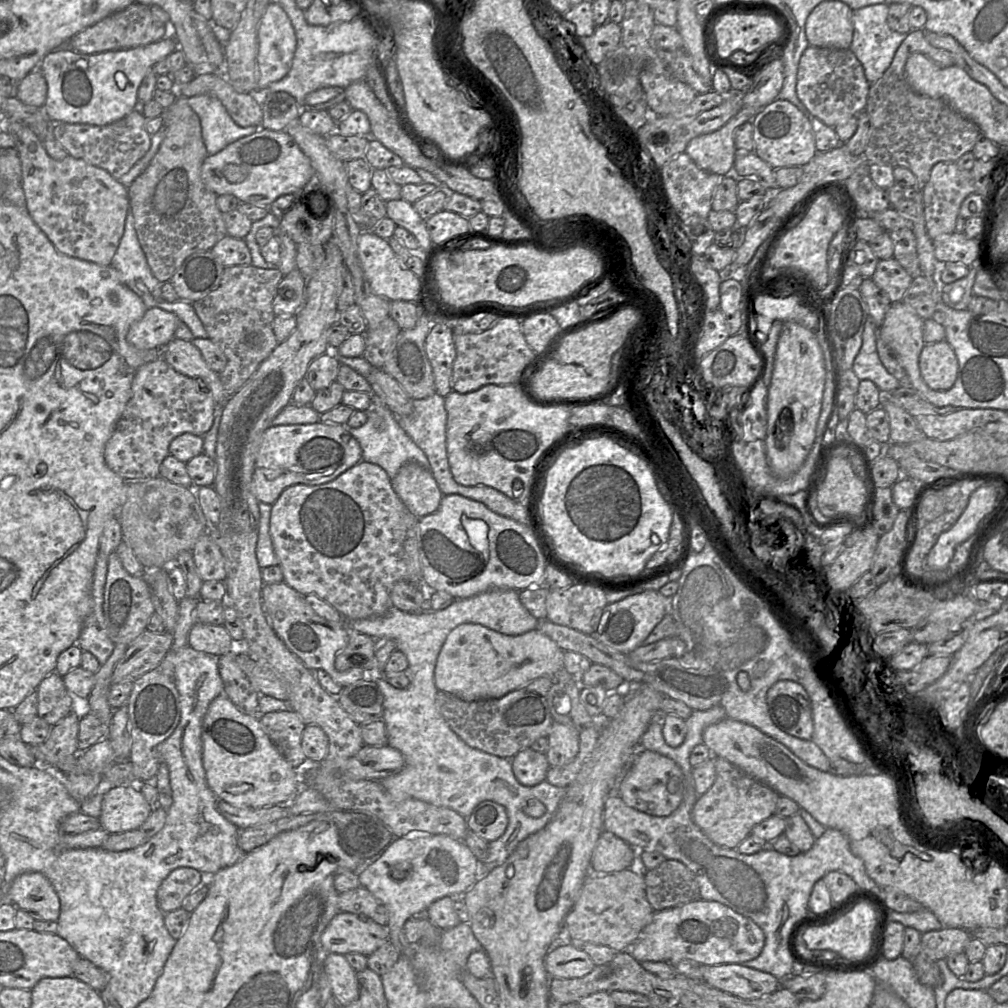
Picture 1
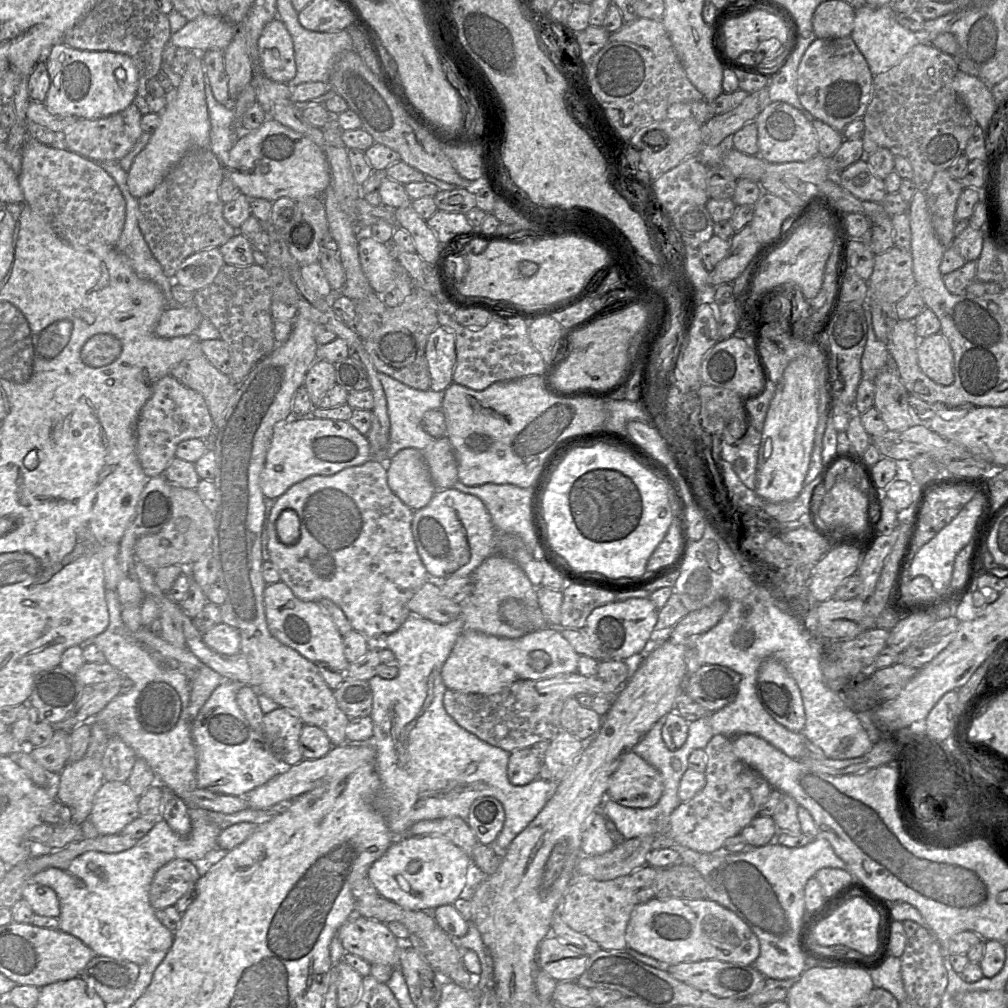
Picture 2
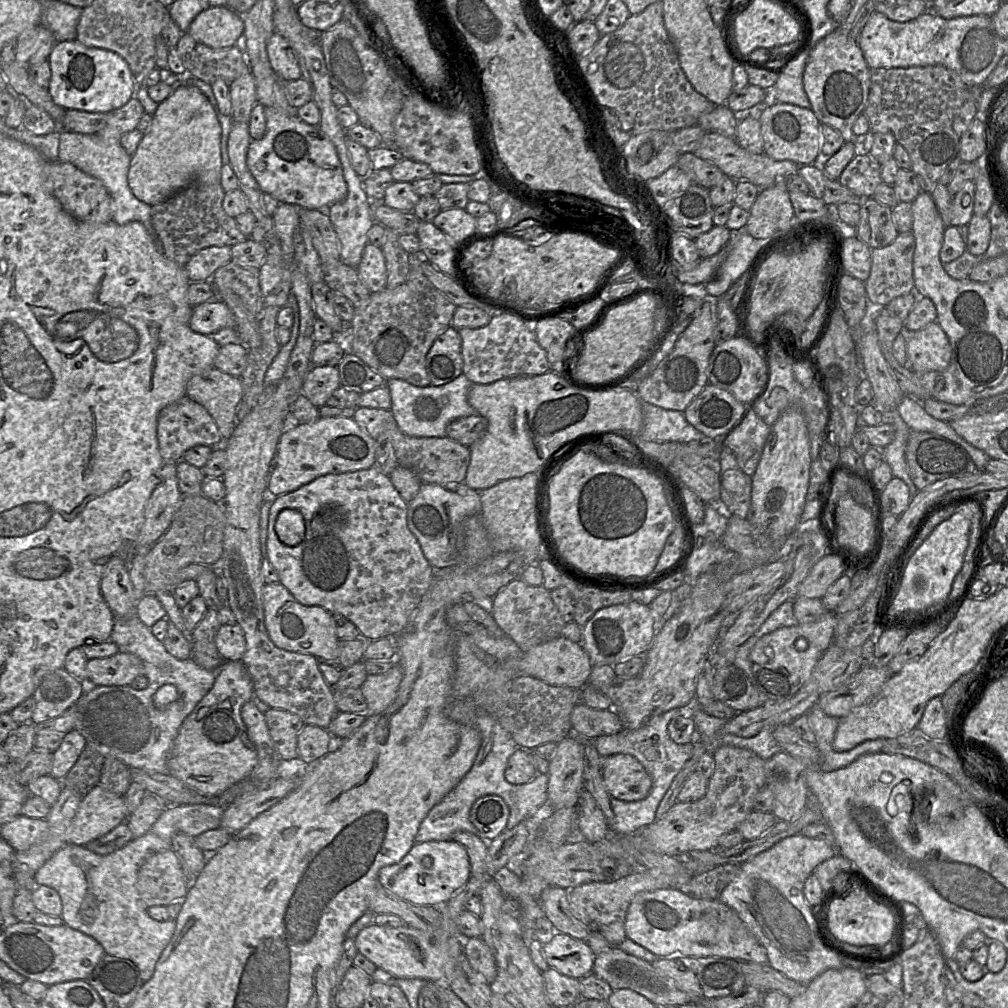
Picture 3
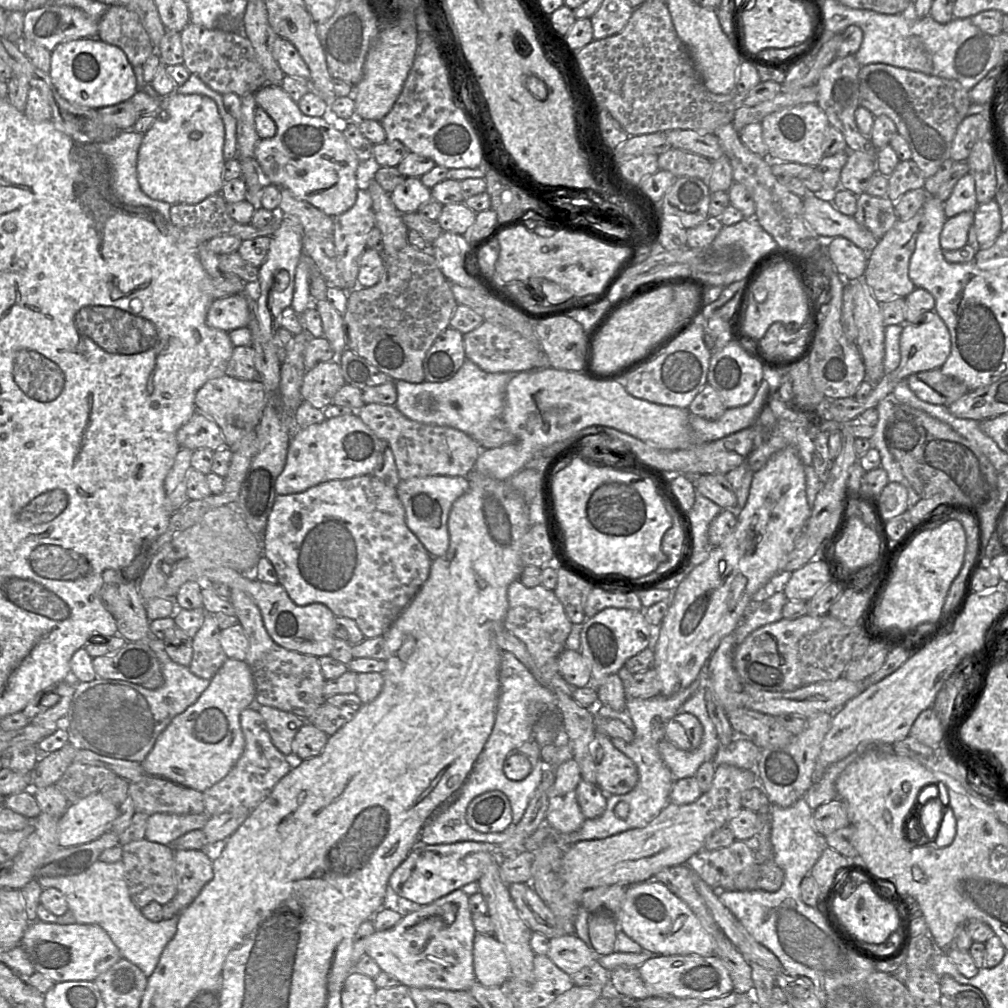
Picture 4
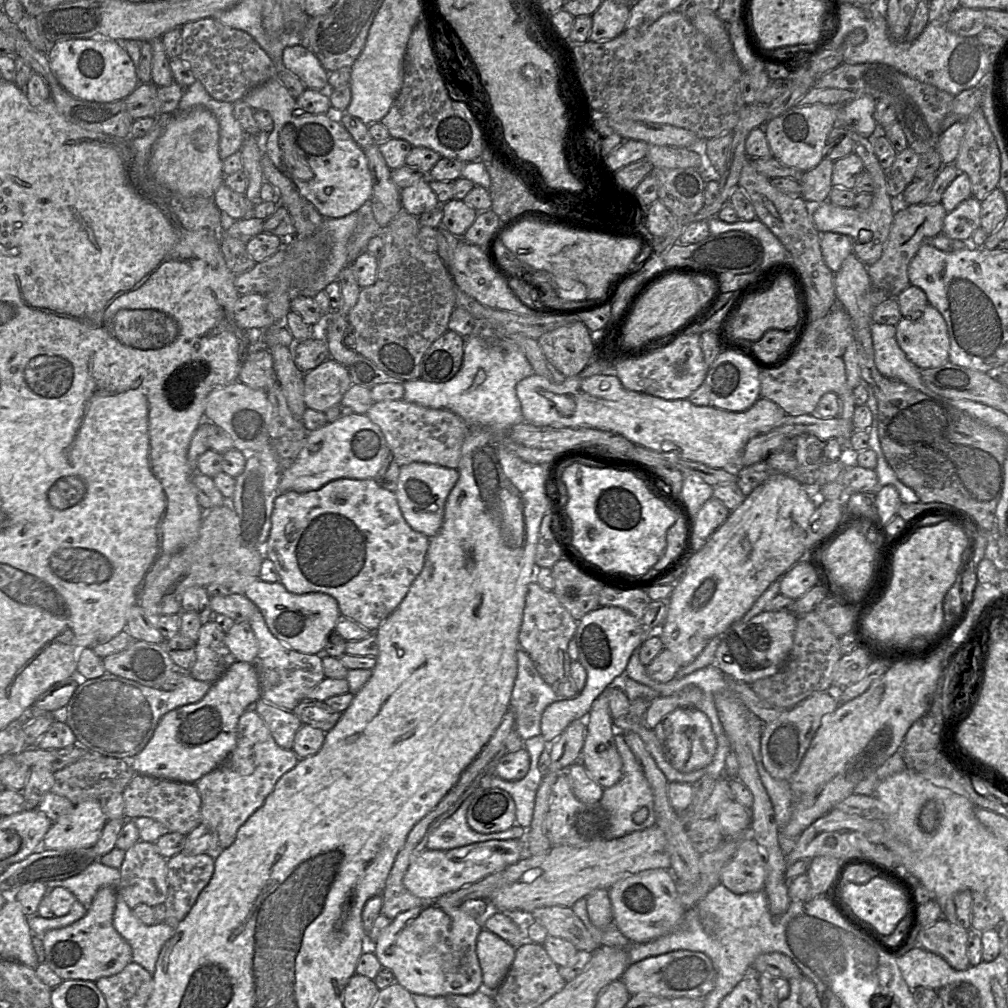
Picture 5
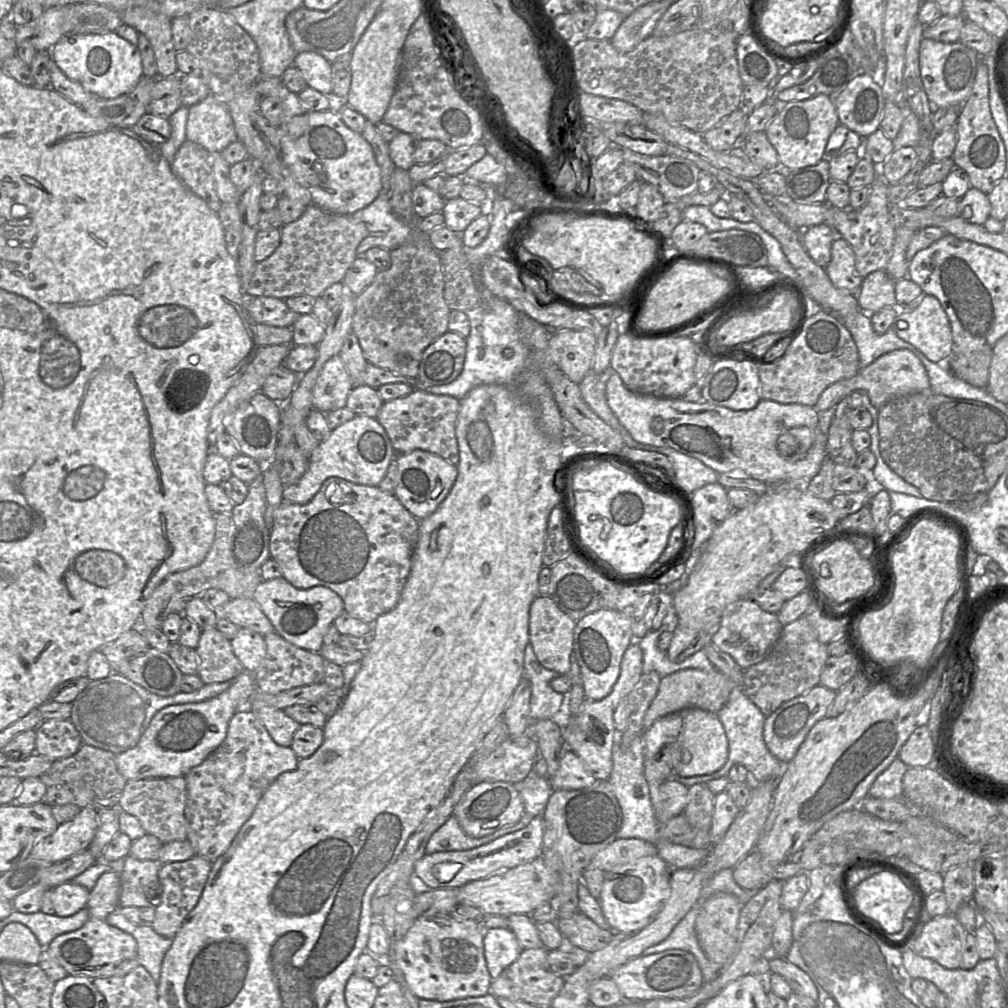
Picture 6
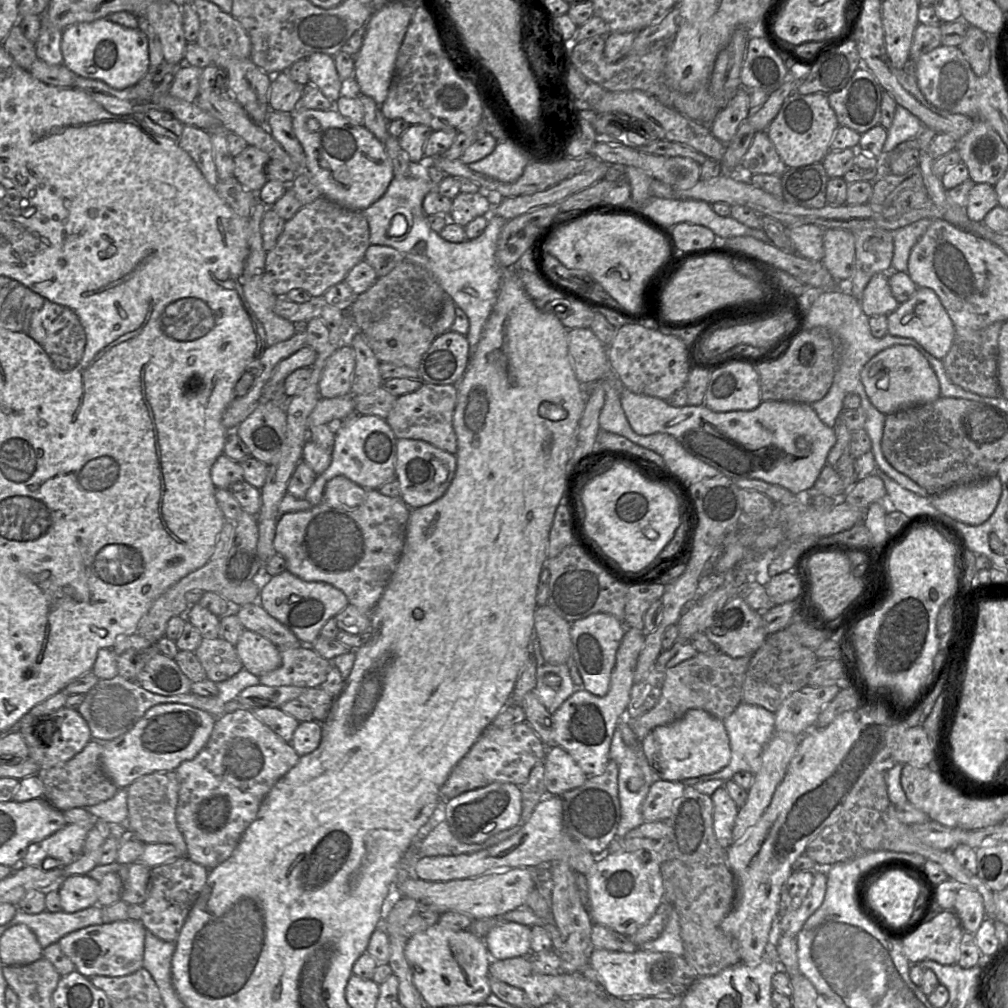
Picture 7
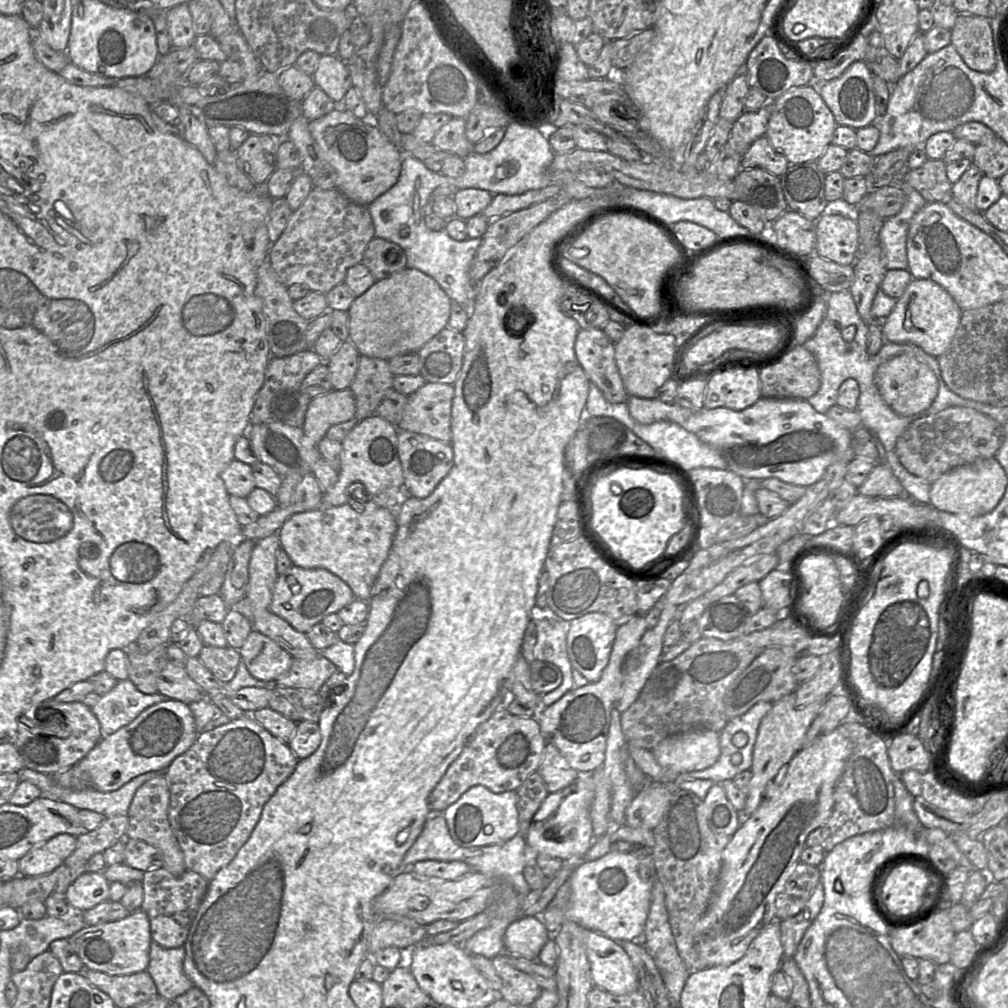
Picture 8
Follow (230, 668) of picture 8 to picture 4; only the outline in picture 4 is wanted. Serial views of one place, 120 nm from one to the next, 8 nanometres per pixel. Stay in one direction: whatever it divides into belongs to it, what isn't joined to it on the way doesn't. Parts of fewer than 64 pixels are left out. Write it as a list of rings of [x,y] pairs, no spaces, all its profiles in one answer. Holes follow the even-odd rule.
[[[207,614],[193,642],[193,657],[190,671],[202,679],[211,680],[228,659],[221,644],[220,631],[215,617]]]

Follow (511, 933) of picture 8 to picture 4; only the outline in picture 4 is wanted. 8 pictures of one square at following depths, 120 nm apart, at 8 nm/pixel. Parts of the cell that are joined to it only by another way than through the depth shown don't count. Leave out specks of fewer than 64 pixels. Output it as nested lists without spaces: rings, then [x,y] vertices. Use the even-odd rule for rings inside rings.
[[[475,934],[473,967],[476,981],[485,987],[500,988],[510,978],[505,947],[493,935]]]

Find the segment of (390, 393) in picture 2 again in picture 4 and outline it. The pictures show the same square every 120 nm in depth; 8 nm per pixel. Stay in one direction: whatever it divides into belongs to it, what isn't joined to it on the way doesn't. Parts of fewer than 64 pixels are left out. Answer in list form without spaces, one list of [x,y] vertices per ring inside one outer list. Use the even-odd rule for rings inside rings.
[[[465,359],[456,374],[445,382],[409,383],[396,380],[395,407],[408,419],[429,425],[447,426],[474,435],[494,418],[501,418],[505,408],[505,391],[516,373],[488,373]]]

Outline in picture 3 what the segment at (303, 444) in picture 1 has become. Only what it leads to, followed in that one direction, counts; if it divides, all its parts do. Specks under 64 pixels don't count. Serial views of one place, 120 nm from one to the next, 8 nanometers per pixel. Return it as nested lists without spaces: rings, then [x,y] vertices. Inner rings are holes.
[[[326,417],[311,423],[290,424],[279,438],[268,481],[268,497],[297,490],[319,476],[369,469],[375,459],[376,441],[353,418]]]

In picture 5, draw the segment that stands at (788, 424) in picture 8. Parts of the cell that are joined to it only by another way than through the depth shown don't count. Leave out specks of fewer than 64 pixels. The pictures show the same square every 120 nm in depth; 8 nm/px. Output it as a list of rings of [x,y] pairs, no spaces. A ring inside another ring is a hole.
[[[613,372],[587,378],[567,377],[563,383],[553,383],[543,376],[533,374],[517,384],[516,392],[524,422],[544,427],[590,427],[611,431],[624,436],[635,445],[656,452],[674,453],[682,459],[724,470],[741,470],[746,467],[742,465],[742,451],[748,441],[777,427],[786,415],[776,403],[762,397],[751,408],[742,412],[726,411],[711,405],[696,406],[688,399],[665,400],[626,389]]]

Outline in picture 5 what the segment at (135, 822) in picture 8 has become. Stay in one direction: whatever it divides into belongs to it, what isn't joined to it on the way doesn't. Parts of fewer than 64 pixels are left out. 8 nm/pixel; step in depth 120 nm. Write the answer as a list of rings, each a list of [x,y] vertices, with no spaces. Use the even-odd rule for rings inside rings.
[[[135,774],[123,791],[126,819],[151,818],[169,832],[188,835],[201,824],[201,797],[195,783]]]

